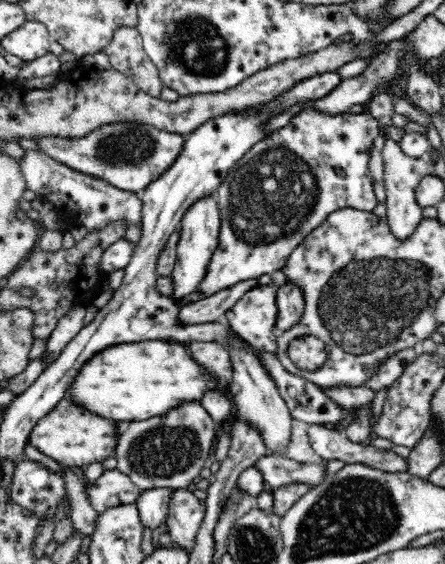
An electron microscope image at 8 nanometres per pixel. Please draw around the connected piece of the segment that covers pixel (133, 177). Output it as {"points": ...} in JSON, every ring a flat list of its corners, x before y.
{"points":[[112,122,94,128,82,138,42,136,32,139,44,154,54,160,78,172,108,181,119,189,140,195,150,182,158,180,174,164,184,148,185,138,185,135,158,130,149,124]]}

